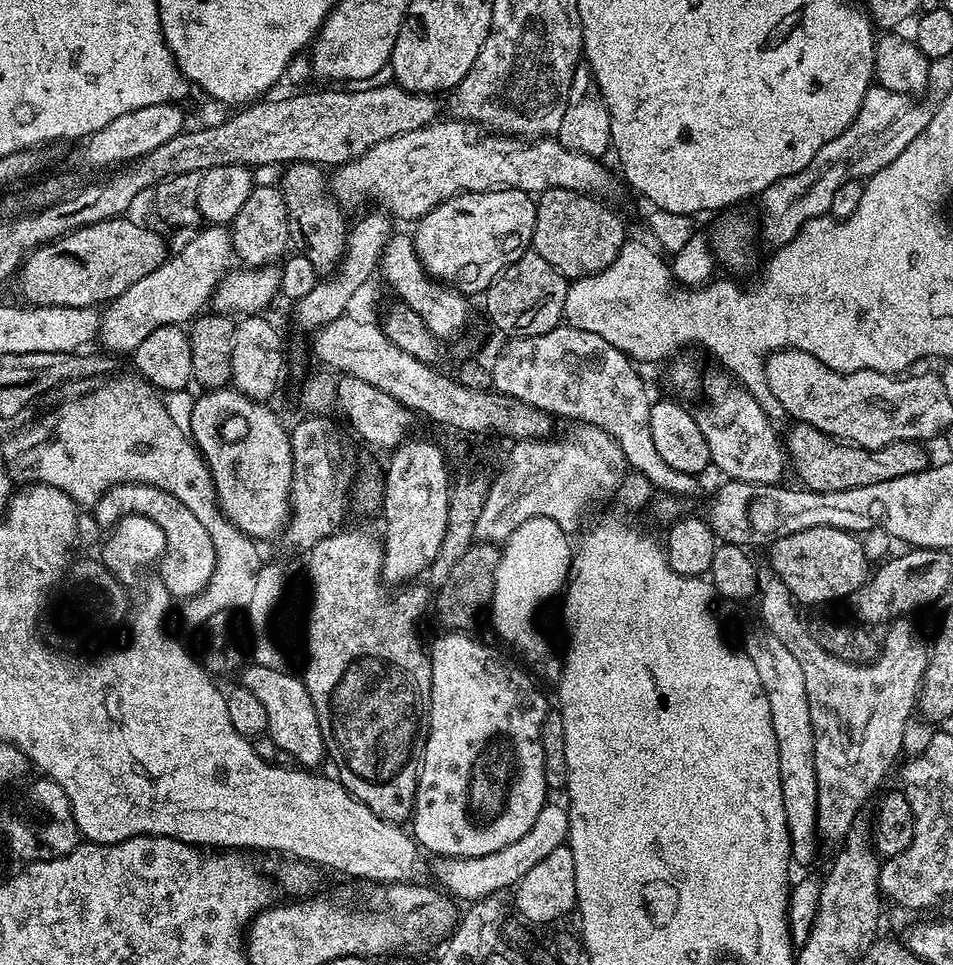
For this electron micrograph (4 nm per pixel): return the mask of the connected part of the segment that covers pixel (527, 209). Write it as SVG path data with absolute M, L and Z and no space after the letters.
M507 188L497 192L464 192L420 217L414 231L416 253L432 279L454 286L461 294L483 294L511 264L518 262L518 258L531 249L535 217L536 200L522 190Z

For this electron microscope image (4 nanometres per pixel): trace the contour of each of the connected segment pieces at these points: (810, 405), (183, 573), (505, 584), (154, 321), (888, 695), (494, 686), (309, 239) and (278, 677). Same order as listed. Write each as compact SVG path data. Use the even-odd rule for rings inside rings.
M786 348L783 350L776 350L765 359L764 362L764 383L767 391L772 392L772 396L793 416L792 420L796 422L808 423L815 430L825 432L826 435L832 437L837 441L843 441L845 444L856 445L862 448L880 448L886 446L888 443L893 443L896 440L912 440L912 384L908 378L897 378L892 374L885 374L883 372L871 372L871 370L862 370L861 372L835 372L826 367L822 362L818 362L816 358L805 352L799 352L794 348Z
M118 484L105 492L104 497L94 505L95 523L107 530L124 517L132 515L140 515L156 522L166 536L167 551L160 560L158 569L169 594L177 601L180 599L180 602L199 596L216 569L214 542L212 536L206 534L206 526L202 526L202 522L198 522L198 518L194 518L194 514L190 514L190 510L186 510L178 498L151 488L149 484Z
M534 517L518 526L508 536L499 549L500 560L493 574L493 592L490 601L492 624L496 632L512 644L514 651L524 648L524 656L536 668L541 668L552 678L559 677L562 671L561 661L556 661L550 645L544 641L542 633L536 629L532 619L536 616L536 607L547 596L565 587L574 564L574 548L568 545L569 533L564 532L552 520Z
M208 226L205 232L197 231L195 233L196 240L192 240L180 253L169 255L162 266L158 266L158 270L154 270L150 274L146 274L146 278L134 282L134 286L130 286L130 290L126 290L118 299L111 301L103 309L102 315L98 320L98 340L104 343L103 346L112 354L132 354L138 346L141 346L147 335L154 334L154 330L159 327L168 325L184 326L196 319L209 307L212 293L215 292L218 285L224 281L225 276L233 271L234 264L232 260L237 259L236 249L233 248L232 232L224 226Z
M771 577L759 589L760 620L763 627L798 660L806 683L807 705L810 706L811 728L815 734L816 826L817 833L830 842L841 843L859 817L860 808L889 772L903 751L903 738L908 721L915 713L920 686L928 665L929 647L920 642L912 620L900 617L891 621L881 641L881 652L870 664L843 662L822 648L811 627L800 618L797 601L781 580Z
M463 631L449 632L447 634L440 634L440 637L437 638L436 641L433 642L432 648L430 644L430 659L432 661L432 709L430 710L430 714L428 715L428 741L426 742L426 750L424 751L424 762L420 766L420 781L418 782L418 786L416 787L416 807L412 810L412 819L410 821L410 832L414 837L417 845L425 853L433 852L431 855L436 858L443 858L445 856L461 856L462 858L478 858L479 856L486 856L488 854L494 854L505 848L506 846L510 846L512 842L518 842L518 838L522 838L524 834L532 826L534 826L534 822L538 818L538 814L541 810L544 809L546 801L549 799L550 789L548 787L548 783L546 782L546 774L544 773L544 722L548 718L548 714L550 711L550 705L548 705L548 700L546 697L540 693L540 688L535 684L534 681L531 680L530 677L527 676L526 673L523 672L522 669L519 668L516 664L511 664L510 661L507 660L504 656L499 656L498 653L495 652L494 649L491 648L488 644L483 644L480 640L471 640L470 635L465 634Z
M297 162L283 171L278 184L285 198L289 230L296 240L300 239L299 255L310 258L316 275L320 278L331 276L344 261L349 229L349 225L344 224L345 209L332 195L329 177L324 177L324 172L325 169L321 165Z
M249 663L243 669L242 687L254 694L268 715L267 735L277 744L279 751L289 752L304 770L316 770L326 760L326 749L322 730L318 722L318 714L314 714L314 702L310 702L310 694L306 690L303 679L299 675L291 676L288 670L270 670L256 663Z

